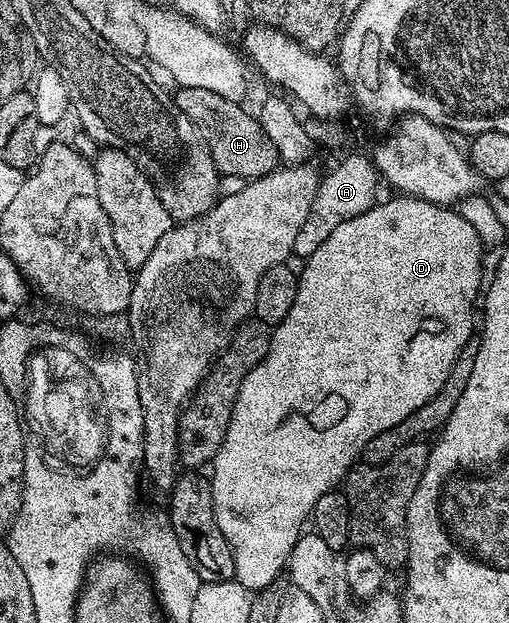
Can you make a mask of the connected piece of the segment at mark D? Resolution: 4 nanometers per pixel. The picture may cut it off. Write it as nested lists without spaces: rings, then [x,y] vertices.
[[[396,195],[393,201],[383,201],[373,205],[370,211],[354,215],[354,219],[346,219],[346,223],[334,227],[318,251],[314,251],[314,255],[303,262],[304,270],[301,268],[298,273],[300,286],[298,295],[294,295],[294,307],[290,307],[290,315],[286,315],[282,324],[272,329],[270,351],[262,363],[258,363],[258,367],[254,367],[250,375],[242,379],[242,387],[230,415],[230,427],[226,427],[226,439],[222,439],[222,447],[218,447],[218,455],[212,460],[210,480],[214,495],[214,515],[218,519],[218,527],[222,527],[222,535],[226,535],[232,548],[236,568],[234,579],[249,591],[265,589],[277,581],[280,572],[285,572],[291,549],[309,524],[314,503],[318,503],[322,495],[333,492],[343,482],[348,476],[348,470],[361,460],[366,443],[370,443],[374,435],[390,431],[390,427],[398,427],[406,415],[418,411],[422,403],[430,403],[430,399],[442,391],[442,383],[446,383],[462,347],[474,335],[472,304],[475,301],[477,304],[482,293],[480,264],[486,253],[478,231],[466,223],[459,211],[446,205],[435,205],[420,197],[407,195]]]

